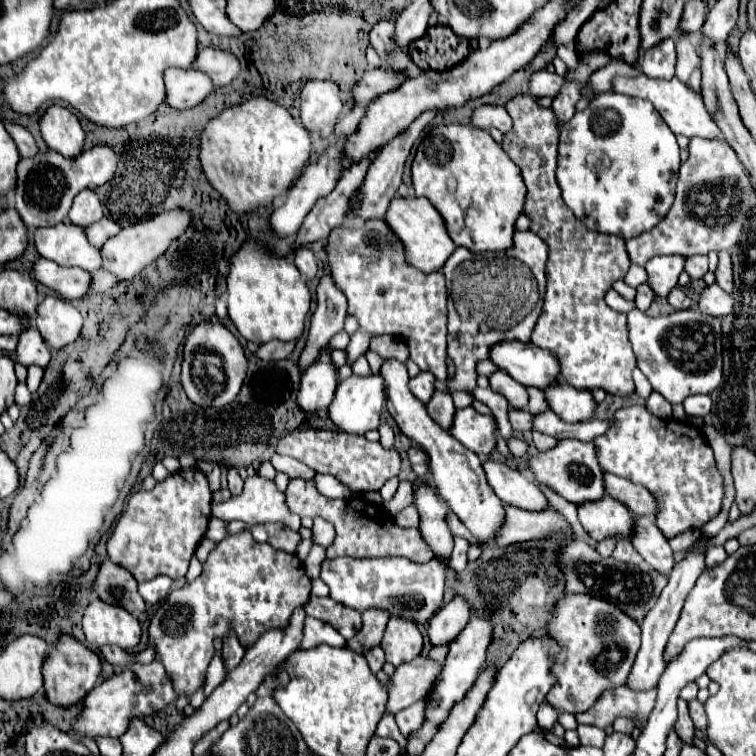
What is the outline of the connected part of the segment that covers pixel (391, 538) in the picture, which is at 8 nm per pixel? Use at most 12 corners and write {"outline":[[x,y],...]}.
{"outline":[[290,480],[286,506],[334,524],[328,558],[434,558],[418,528],[398,528],[364,498],[330,500]]}

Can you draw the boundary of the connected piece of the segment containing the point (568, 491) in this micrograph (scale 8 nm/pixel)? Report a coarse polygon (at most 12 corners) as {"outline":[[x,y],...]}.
{"outline":[[558,440],[526,458],[534,482],[568,502],[604,496],[592,442]]}

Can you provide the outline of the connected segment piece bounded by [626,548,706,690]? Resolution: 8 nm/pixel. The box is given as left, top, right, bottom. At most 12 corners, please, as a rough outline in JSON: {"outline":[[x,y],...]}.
{"outline":[[706,548],[670,572],[642,622],[642,646],[628,676],[650,690],[664,672],[664,648],[688,592],[704,572]]}

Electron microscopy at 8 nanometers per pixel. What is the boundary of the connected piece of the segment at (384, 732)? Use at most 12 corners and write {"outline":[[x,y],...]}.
{"outline":[[384,714],[376,734],[398,740],[405,750],[406,738],[398,732],[392,714]]}

